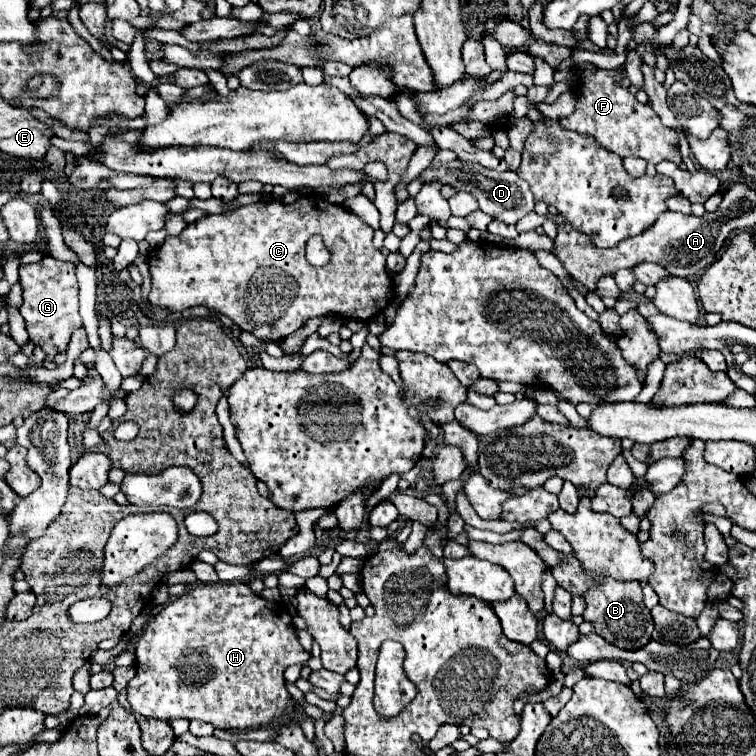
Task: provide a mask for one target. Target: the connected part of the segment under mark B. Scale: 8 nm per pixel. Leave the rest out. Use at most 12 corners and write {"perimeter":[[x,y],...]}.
{"perimeter":[[605,578],[585,594],[583,620],[621,650],[655,628],[639,582]]}

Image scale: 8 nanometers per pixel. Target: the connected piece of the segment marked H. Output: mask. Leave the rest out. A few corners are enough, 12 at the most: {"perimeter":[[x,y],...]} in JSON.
{"perimeter":[[201,584],[147,620],[131,708],[245,730],[293,714],[281,602]]}

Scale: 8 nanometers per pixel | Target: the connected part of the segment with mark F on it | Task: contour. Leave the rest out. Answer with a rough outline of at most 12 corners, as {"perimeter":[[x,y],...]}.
{"perimeter":[[581,76],[561,126],[621,158],[681,164],[679,136],[617,82]]}

